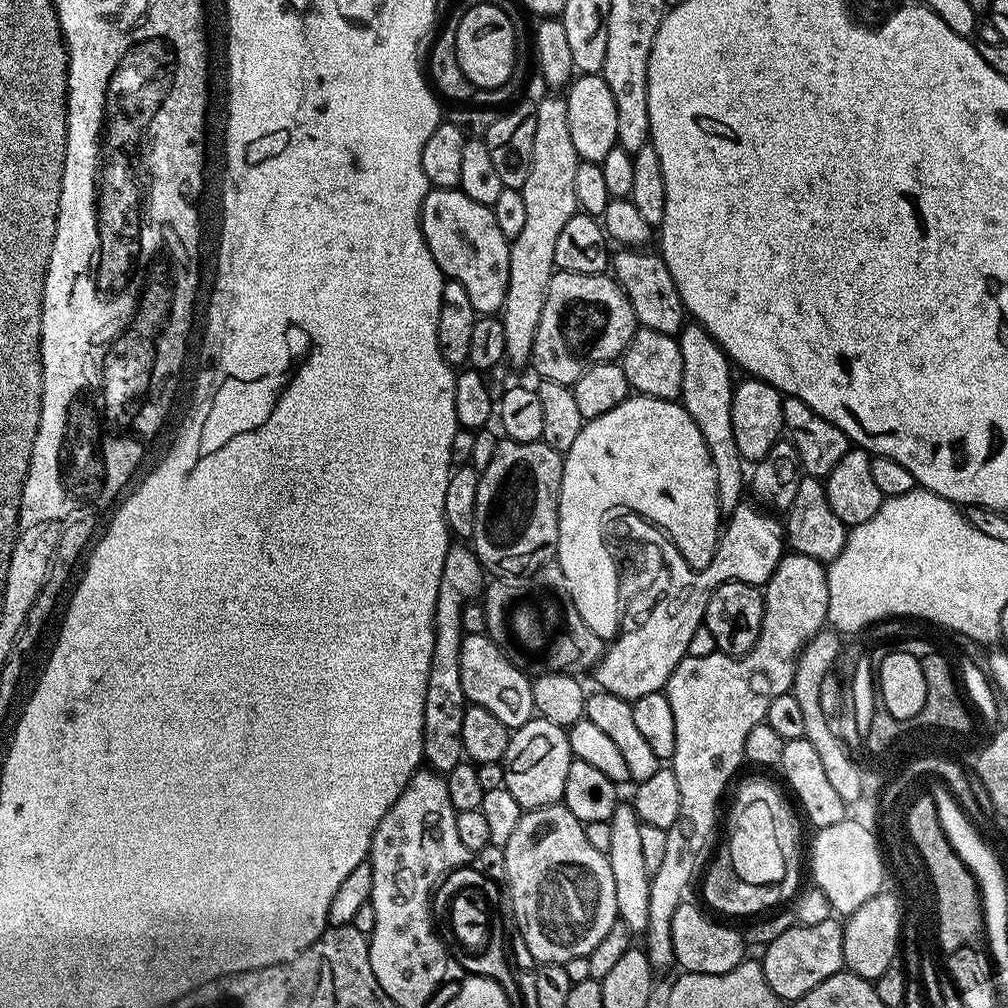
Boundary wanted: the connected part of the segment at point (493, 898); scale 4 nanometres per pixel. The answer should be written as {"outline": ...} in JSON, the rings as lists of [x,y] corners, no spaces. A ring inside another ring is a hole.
{"outline":[[[465,866],[463,868],[455,868],[454,871],[448,873],[447,876],[444,877],[443,880],[440,881],[435,893],[434,899],[431,901],[432,906],[432,914],[434,917],[434,923],[436,925],[436,931],[439,932],[441,940],[444,941],[446,947],[448,947],[448,953],[452,955],[453,961],[458,965],[461,964],[462,967],[465,968],[464,972],[467,973],[469,976],[481,976],[482,978],[486,979],[493,979],[494,982],[498,984],[505,991],[506,998],[508,999],[509,1003],[512,1006],[518,1005],[517,1003],[520,1000],[520,984],[518,981],[512,977],[512,968],[508,965],[508,956],[504,953],[504,924],[500,921],[500,896],[502,900],[502,892],[498,889],[497,881],[494,880],[487,880],[486,877],[477,870],[475,866]]]}

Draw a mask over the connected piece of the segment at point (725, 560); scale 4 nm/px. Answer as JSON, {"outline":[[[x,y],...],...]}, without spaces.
{"outline":[[[741,502],[725,521],[721,531],[720,540],[716,544],[714,557],[711,558],[710,564],[704,567],[704,584],[712,584],[716,589],[718,585],[726,581],[738,580],[746,582],[748,585],[761,587],[768,583],[772,577],[773,571],[784,555],[784,528],[771,513],[762,511],[759,507],[748,502]]]}

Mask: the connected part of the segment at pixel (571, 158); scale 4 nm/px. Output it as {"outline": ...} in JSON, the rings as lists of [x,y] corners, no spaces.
{"outline":[[[548,95],[552,96],[535,105],[534,154],[530,174],[522,189],[526,198],[526,222],[522,225],[522,234],[510,242],[510,274],[504,307],[498,316],[505,330],[505,357],[512,366],[527,365],[531,361],[538,322],[542,322],[542,306],[546,306],[548,283],[553,272],[557,271],[554,246],[558,243],[558,233],[578,212],[574,198],[574,170],[578,170],[581,159],[570,138],[568,102],[563,95]]]}

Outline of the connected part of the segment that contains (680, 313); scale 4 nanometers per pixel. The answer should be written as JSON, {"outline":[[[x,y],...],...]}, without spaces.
{"outline":[[[624,248],[610,260],[610,272],[620,289],[628,296],[630,306],[636,315],[636,323],[641,328],[658,330],[658,334],[679,337],[686,323],[684,303],[674,286],[674,278],[666,266],[663,256],[652,250]]]}

